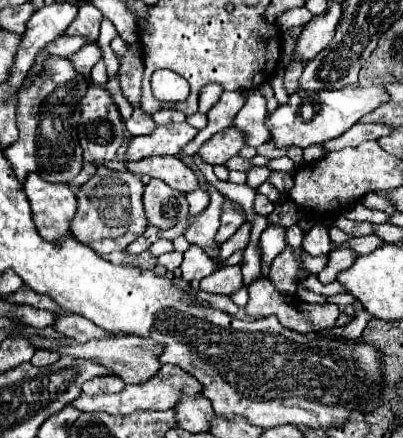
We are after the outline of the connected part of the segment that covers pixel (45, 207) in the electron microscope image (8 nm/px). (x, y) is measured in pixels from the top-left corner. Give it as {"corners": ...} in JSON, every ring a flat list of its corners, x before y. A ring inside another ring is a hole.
{"corners":[[29,175,23,189,43,239,59,243,71,237,71,221,77,213,77,197,71,187,65,183,49,183,39,175]]}

